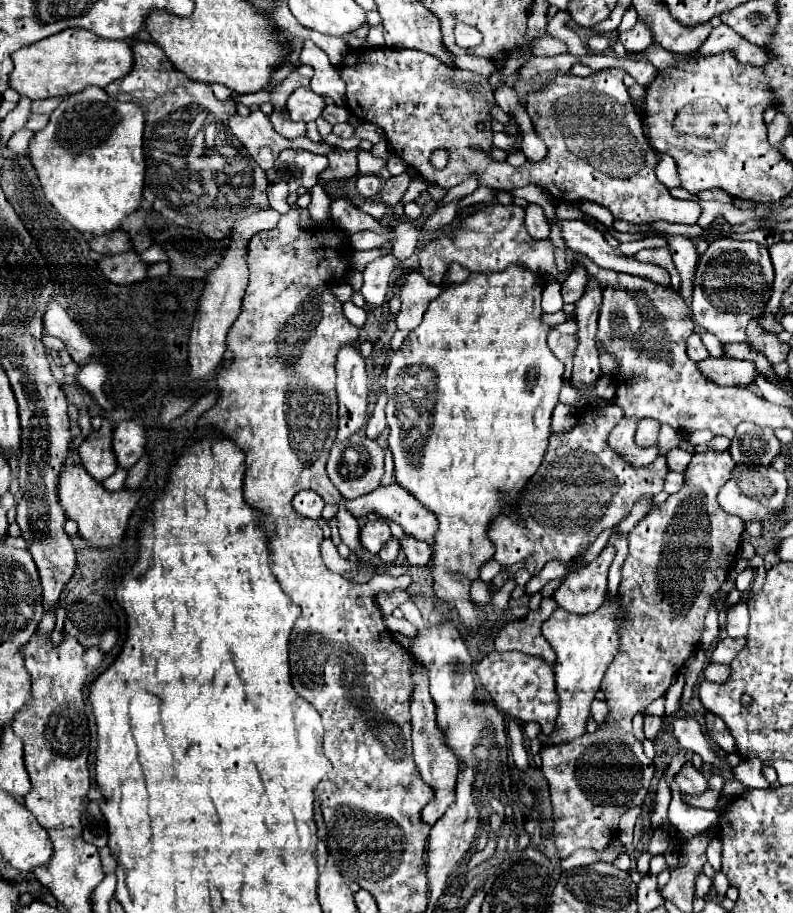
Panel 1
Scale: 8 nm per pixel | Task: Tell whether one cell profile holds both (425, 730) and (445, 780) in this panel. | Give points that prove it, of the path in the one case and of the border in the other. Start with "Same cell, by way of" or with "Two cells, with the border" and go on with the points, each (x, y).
Same cell, by way of (439, 755)

